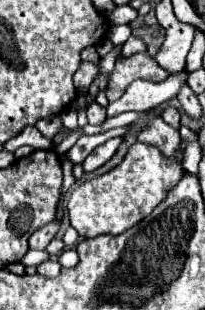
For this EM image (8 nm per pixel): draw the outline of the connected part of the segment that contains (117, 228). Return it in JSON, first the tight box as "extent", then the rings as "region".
{"extent":[68,143,184,237],"region":[[[136,143],[130,147],[128,155],[124,157],[124,161],[114,167],[110,173],[102,175],[102,177],[94,177],[90,181],[84,181],[80,183],[70,199],[68,199],[68,217],[70,217],[70,225],[78,231],[80,237],[96,237],[96,235],[102,235],[102,233],[112,233],[112,235],[118,235],[126,229],[130,229],[132,225],[136,225],[138,221],[142,221],[146,215],[152,213],[152,209],[166,197],[166,193],[178,183],[178,179],[182,177],[184,173],[184,167],[182,167],[182,147],[180,145],[180,155],[178,155],[178,161],[172,161],[172,159],[166,159],[160,155],[160,151],[152,145],[146,145],[146,143]]]}

